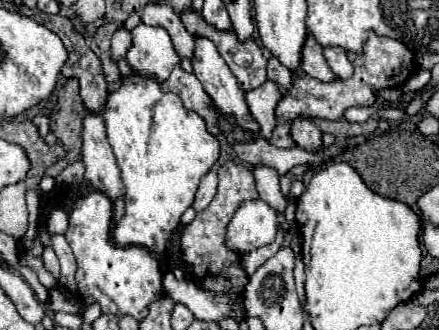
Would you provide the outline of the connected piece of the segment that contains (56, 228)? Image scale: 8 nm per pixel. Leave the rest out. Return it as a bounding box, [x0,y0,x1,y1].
[49,209,67,233]

